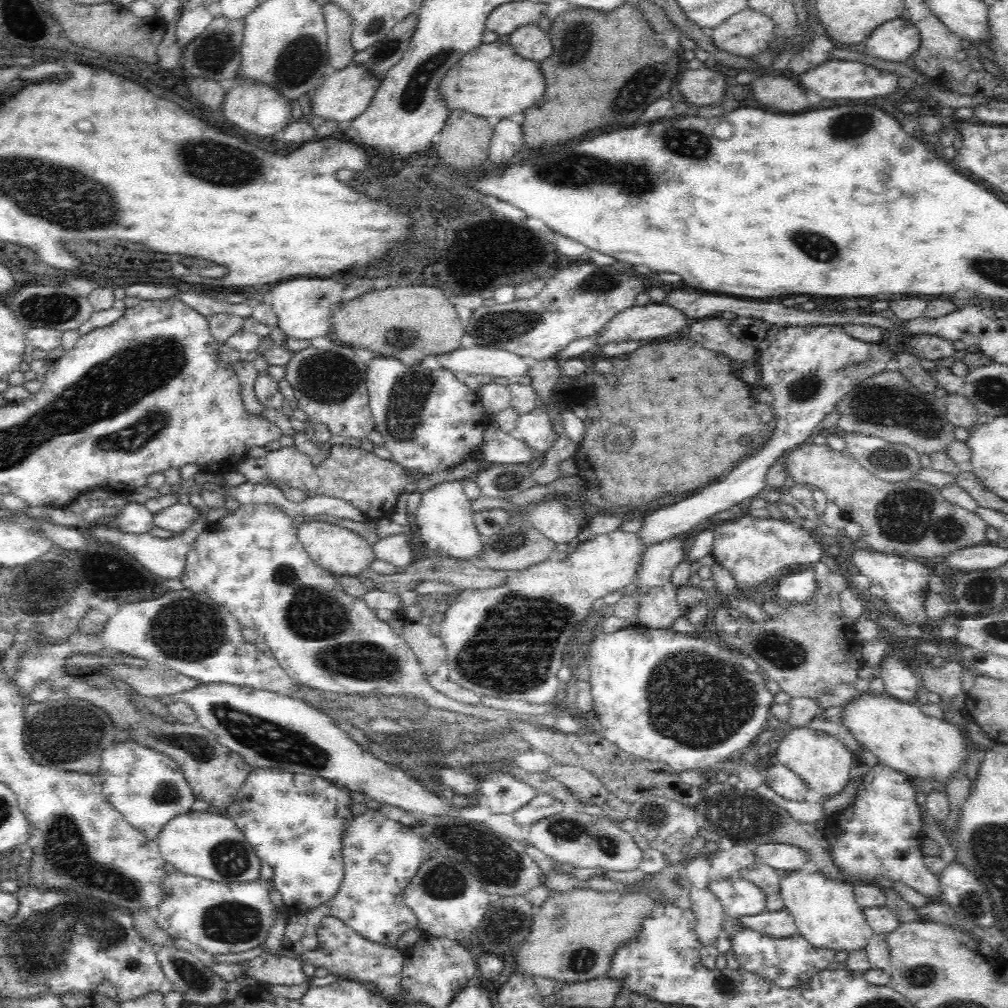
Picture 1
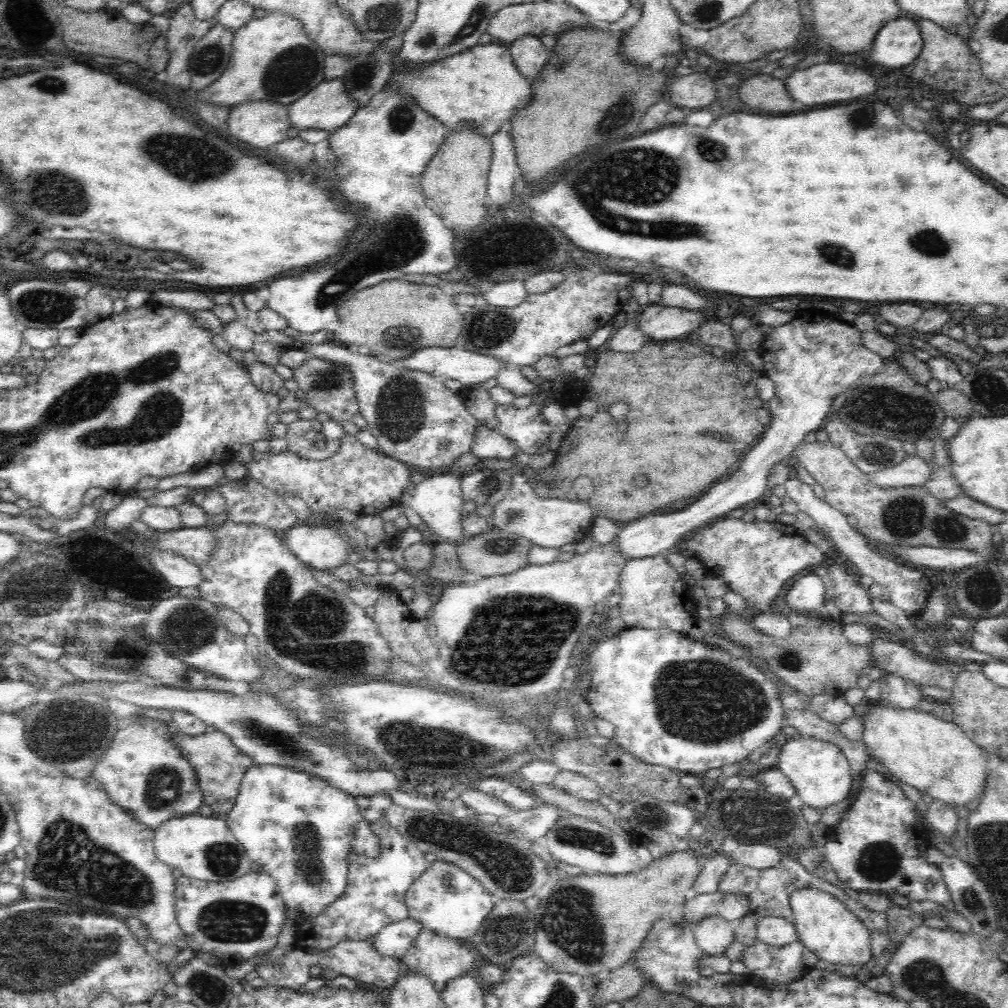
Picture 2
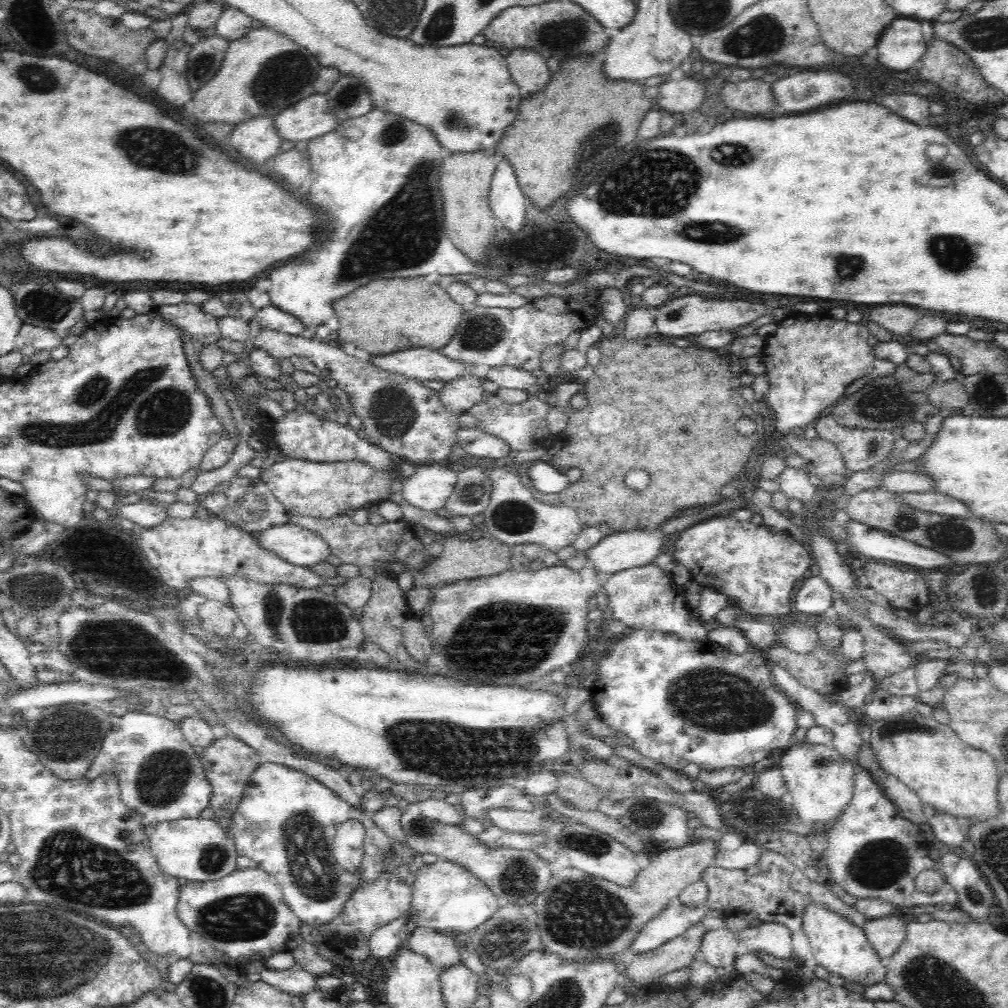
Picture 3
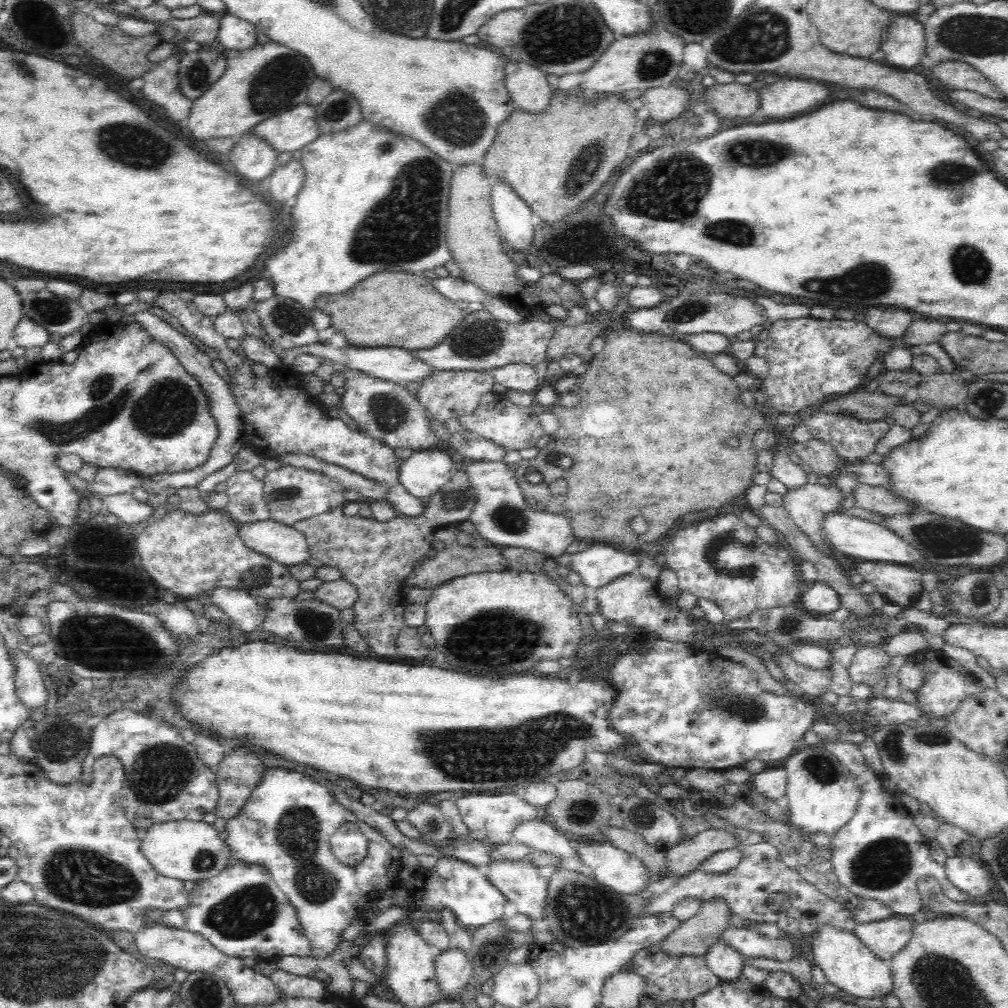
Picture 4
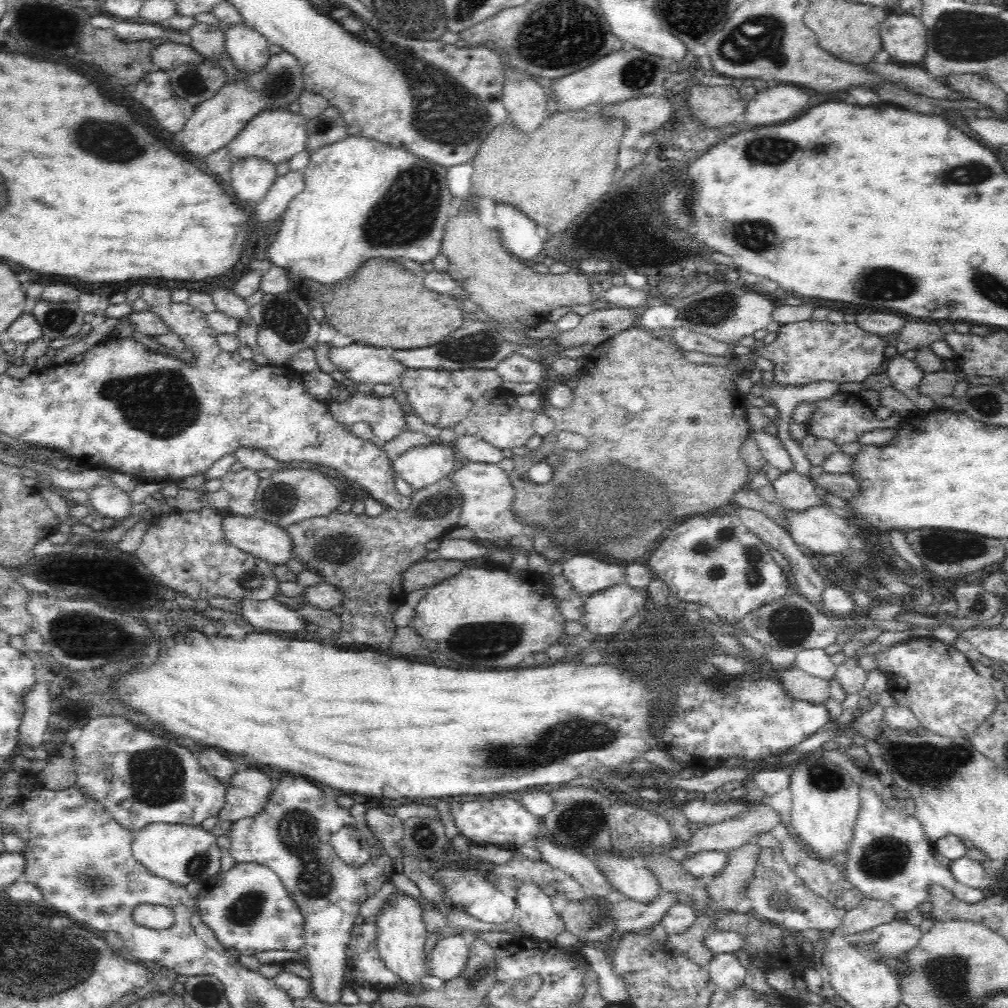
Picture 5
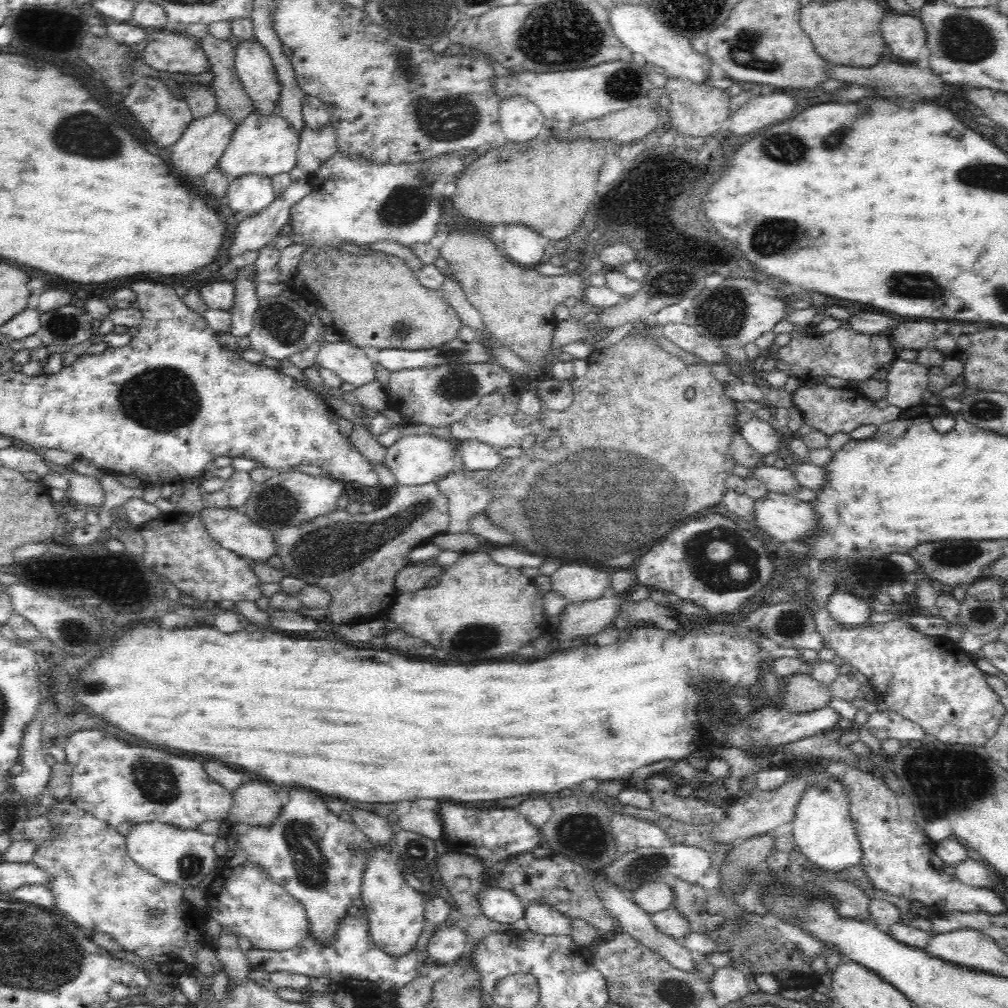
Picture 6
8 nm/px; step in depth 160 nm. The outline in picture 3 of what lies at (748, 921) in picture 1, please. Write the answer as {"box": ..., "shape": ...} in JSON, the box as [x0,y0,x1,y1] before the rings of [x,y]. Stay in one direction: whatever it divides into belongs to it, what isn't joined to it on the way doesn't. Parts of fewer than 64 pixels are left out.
{"box":[737,923,793,958],"shape":[[[761,923],[737,932],[738,940],[744,942],[748,952],[761,951],[774,958],[790,958],[793,953],[792,935],[786,926],[777,923]]]}

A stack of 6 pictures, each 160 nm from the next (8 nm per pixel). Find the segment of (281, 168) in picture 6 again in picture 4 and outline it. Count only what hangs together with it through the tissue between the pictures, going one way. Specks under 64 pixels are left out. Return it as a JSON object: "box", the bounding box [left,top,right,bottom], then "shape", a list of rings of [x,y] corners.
{"box":[250,103,319,154],"shape":[[[308,103],[266,118],[250,131],[268,143],[278,154],[302,150],[319,137],[316,111]]]}

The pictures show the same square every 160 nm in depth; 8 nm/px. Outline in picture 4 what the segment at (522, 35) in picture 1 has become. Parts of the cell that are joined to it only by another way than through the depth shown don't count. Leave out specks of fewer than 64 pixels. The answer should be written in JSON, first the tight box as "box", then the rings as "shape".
{"box":[504,61,554,115],"shape":[[[507,61],[504,86],[514,103],[514,110],[534,115],[548,108],[554,93],[546,75],[526,62]]]}

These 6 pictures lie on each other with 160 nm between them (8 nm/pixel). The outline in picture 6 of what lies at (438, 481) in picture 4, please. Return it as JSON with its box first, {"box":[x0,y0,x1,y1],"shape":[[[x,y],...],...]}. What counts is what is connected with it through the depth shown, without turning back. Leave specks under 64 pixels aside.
{"box":[382,434,461,486],"shape":[[[404,434],[393,445],[384,448],[382,463],[394,473],[394,480],[400,486],[437,483],[441,478],[461,468],[455,442],[427,434]]]}

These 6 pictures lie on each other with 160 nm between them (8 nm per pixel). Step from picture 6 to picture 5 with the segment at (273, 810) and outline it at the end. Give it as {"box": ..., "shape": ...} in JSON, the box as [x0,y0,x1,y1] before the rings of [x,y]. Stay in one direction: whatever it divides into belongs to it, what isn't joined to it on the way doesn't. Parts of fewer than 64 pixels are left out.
{"box":[218,768,276,824],"shape":[[[250,768],[246,772],[233,774],[226,785],[226,802],[218,819],[234,824],[242,818],[258,818],[275,789],[276,782],[266,774]]]}

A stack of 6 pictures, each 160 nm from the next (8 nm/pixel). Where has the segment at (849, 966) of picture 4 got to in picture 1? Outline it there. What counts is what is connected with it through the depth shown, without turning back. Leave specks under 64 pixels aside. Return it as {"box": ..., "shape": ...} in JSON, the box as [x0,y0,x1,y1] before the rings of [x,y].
{"box":[780,871,875,952],"shape":[[[799,871],[786,873],[780,881],[780,894],[788,913],[794,919],[796,930],[810,945],[818,949],[836,952],[864,951],[875,934],[862,914],[862,907],[856,903],[854,884],[841,883],[820,872],[803,874]]]}

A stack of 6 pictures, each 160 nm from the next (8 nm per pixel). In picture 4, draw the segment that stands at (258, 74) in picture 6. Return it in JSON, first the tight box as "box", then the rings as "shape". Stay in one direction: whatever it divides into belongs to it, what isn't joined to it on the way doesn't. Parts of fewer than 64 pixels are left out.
{"box":[217,15,258,51],"shape":[[[236,15],[221,17],[217,43],[226,51],[247,51],[258,44],[258,32],[254,25]]]}

